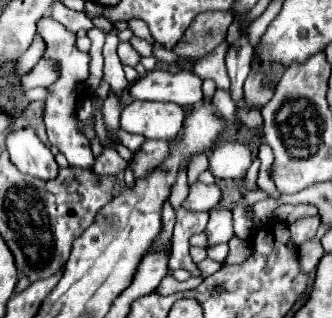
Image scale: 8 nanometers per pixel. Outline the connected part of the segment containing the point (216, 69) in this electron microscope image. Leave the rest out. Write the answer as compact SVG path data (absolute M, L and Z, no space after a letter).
M223 42L201 60L195 60L195 64L191 66L191 72L197 74L201 80L211 78L217 84L217 88L229 90L229 78L227 78L227 68L225 68L227 50L229 50L229 44Z

